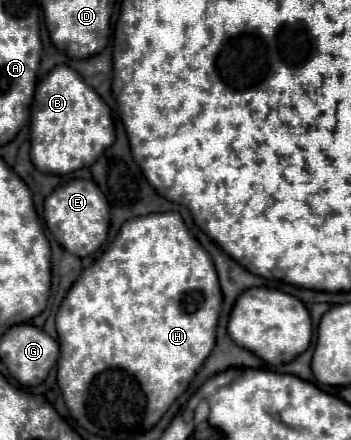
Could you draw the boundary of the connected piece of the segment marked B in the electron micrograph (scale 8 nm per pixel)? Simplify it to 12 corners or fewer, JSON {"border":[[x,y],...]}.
{"border":[[70,66],[36,88],[30,158],[90,166],[116,140],[108,104]]}

